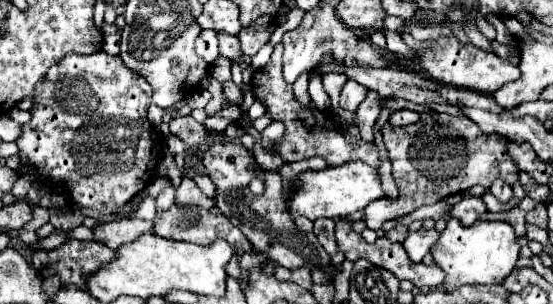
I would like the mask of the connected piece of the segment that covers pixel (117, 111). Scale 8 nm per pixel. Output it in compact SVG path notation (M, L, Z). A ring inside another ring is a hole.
M104 50L88 54L88 56L66 54L66 58L62 58L62 62L58 62L58 64L54 64L48 70L46 78L42 78L42 82L38 82L38 86L34 88L34 108L30 110L32 118L30 118L30 122L22 124L22 136L16 140L16 144L20 148L20 154L24 154L28 158L28 162L38 170L42 182L50 180L54 184L62 184L62 186L66 186L66 190L70 194L70 200L74 204L90 208L90 210L98 210L100 214L110 214L116 208L120 208L126 202L130 202L138 192L142 192L146 188L146 184L152 180L154 166L156 166L156 162L160 158L160 152L164 148L164 142L162 142L162 138L158 138L158 134L156 134L156 140L144 136L146 128L150 128L148 122L146 122L146 110L148 110L148 106L150 106L150 84L140 74L134 74L134 70L126 68L124 62L120 60L120 56L110 56Z

